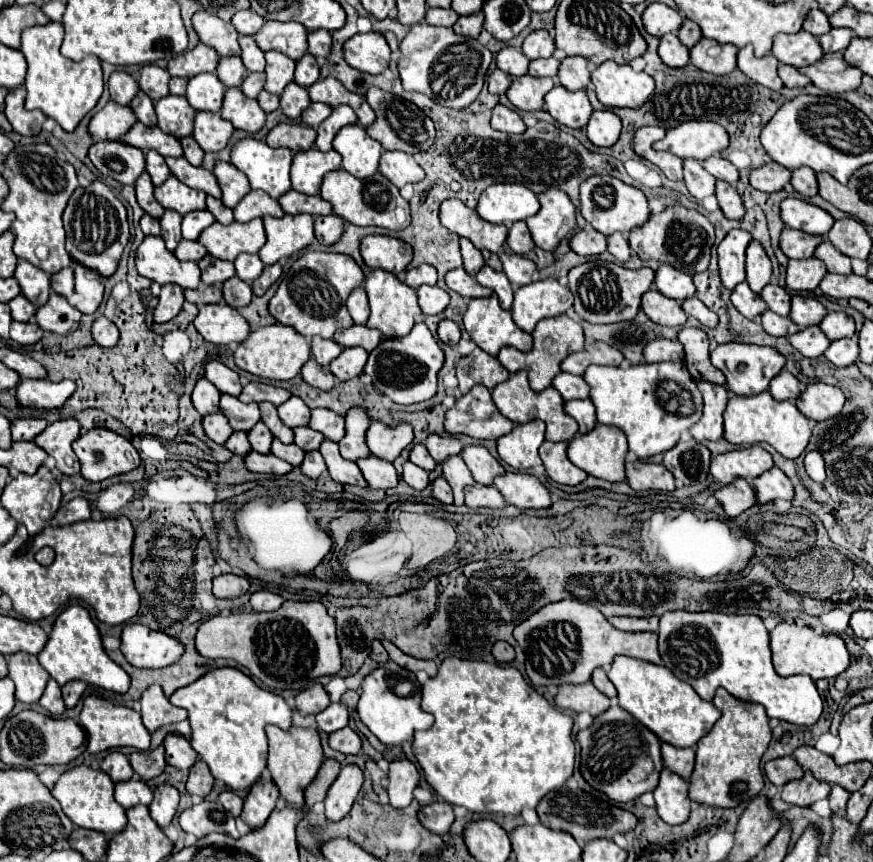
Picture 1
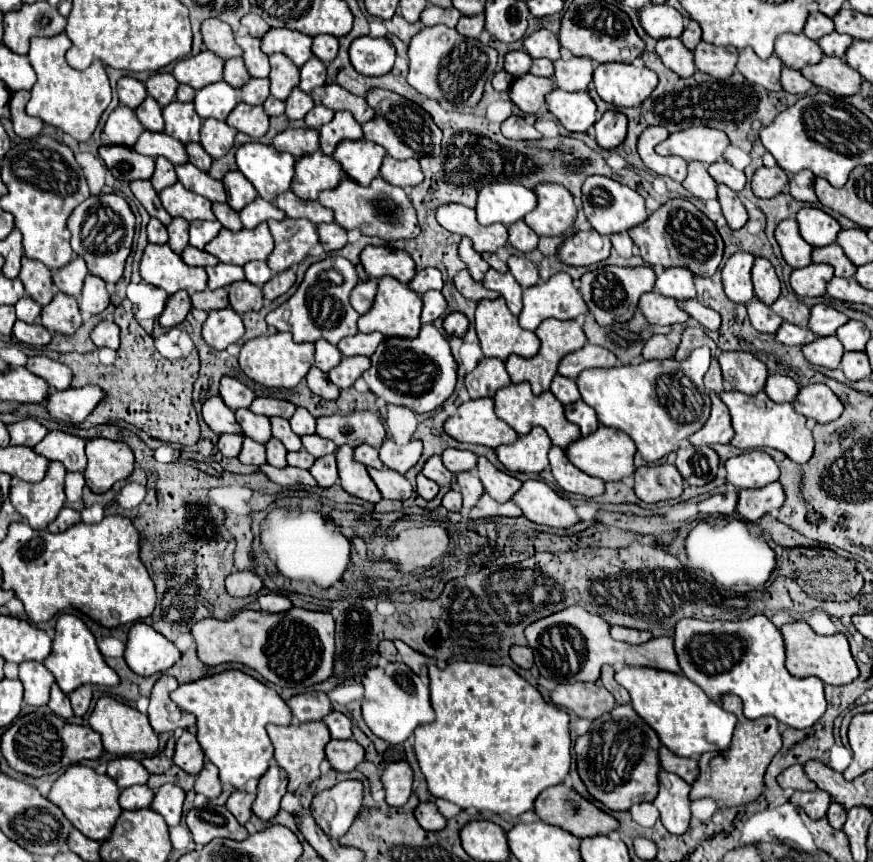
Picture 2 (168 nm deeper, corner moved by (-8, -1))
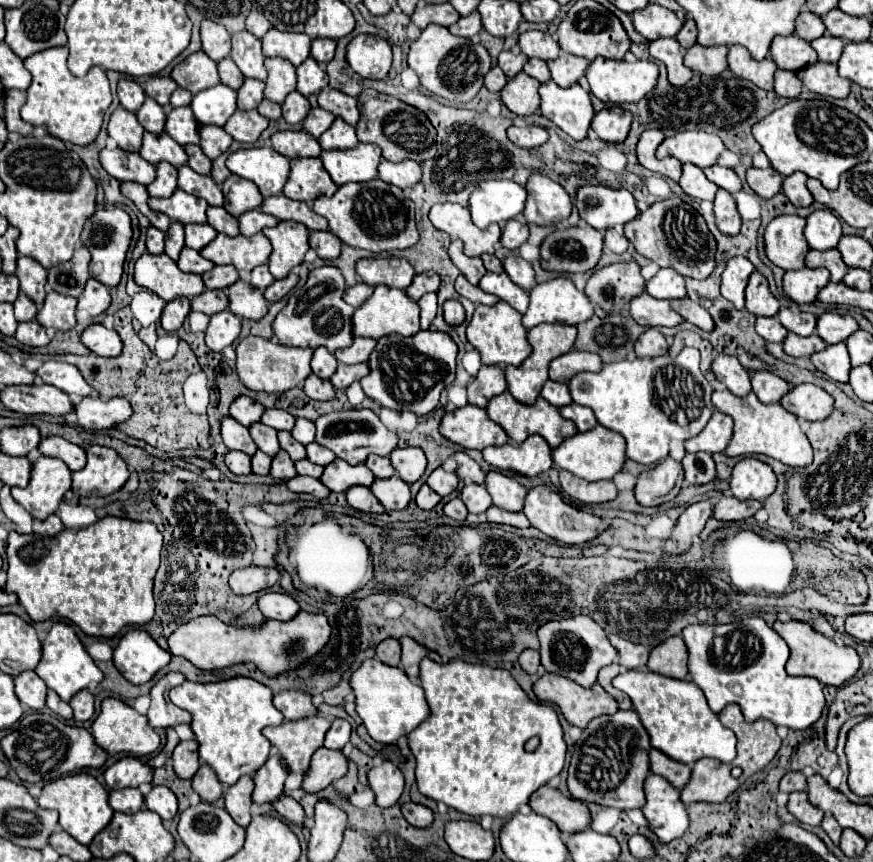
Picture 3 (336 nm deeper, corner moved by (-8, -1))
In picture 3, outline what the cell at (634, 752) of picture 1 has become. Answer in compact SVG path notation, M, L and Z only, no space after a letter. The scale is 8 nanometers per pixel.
M635 710L597 716L583 730L569 764L569 790L581 802L593 802L617 810L645 806L645 776L649 776L651 740Z

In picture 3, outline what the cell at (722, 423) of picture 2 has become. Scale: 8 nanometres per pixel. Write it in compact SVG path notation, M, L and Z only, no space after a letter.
M713 412L711 420L707 426L695 436L685 442L687 452L723 452L731 440L731 430L733 430L733 418L729 418L723 412Z

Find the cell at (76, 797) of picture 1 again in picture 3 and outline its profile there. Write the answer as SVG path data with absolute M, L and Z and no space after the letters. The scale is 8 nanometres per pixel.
M87 772L67 774L65 778L57 778L43 786L43 792L39 796L41 808L53 808L59 812L59 824L65 832L69 832L75 840L81 840L81 844L89 844L113 818L113 808L109 806L109 792L107 788L97 782Z

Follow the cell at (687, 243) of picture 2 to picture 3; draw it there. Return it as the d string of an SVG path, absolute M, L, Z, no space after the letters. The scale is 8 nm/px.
M669 198L655 202L635 220L625 224L625 236L635 250L659 264L661 268L673 268L689 278L707 278L715 270L715 238L707 228L703 216L681 198Z

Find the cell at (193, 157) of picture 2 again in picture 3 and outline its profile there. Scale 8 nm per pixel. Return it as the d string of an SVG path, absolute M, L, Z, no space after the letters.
M185 146L185 152L189 154L189 166L197 172L197 174L209 174L211 172L211 160L203 154L203 150L199 146Z

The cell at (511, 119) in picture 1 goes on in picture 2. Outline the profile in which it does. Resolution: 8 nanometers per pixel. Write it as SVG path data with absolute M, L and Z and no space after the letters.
M511 116L501 124L501 132L509 140L537 140L541 138L541 132L535 130L533 124L529 124L521 116Z

